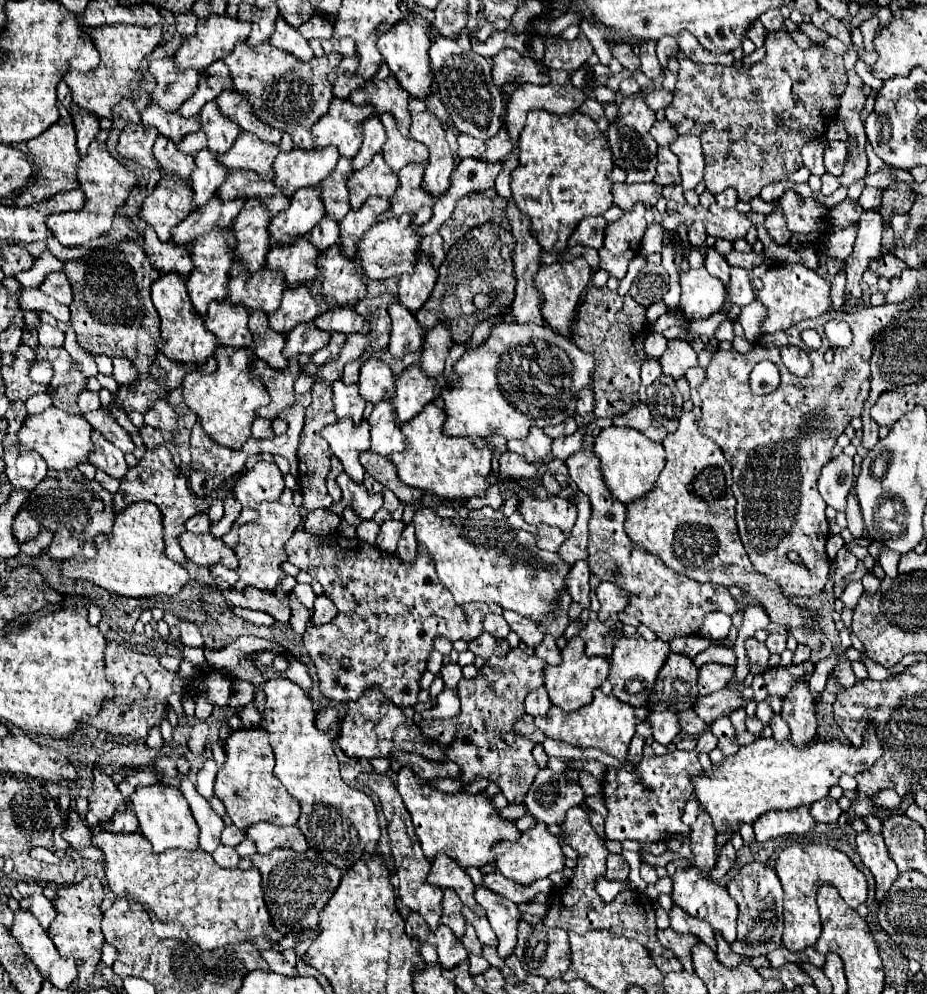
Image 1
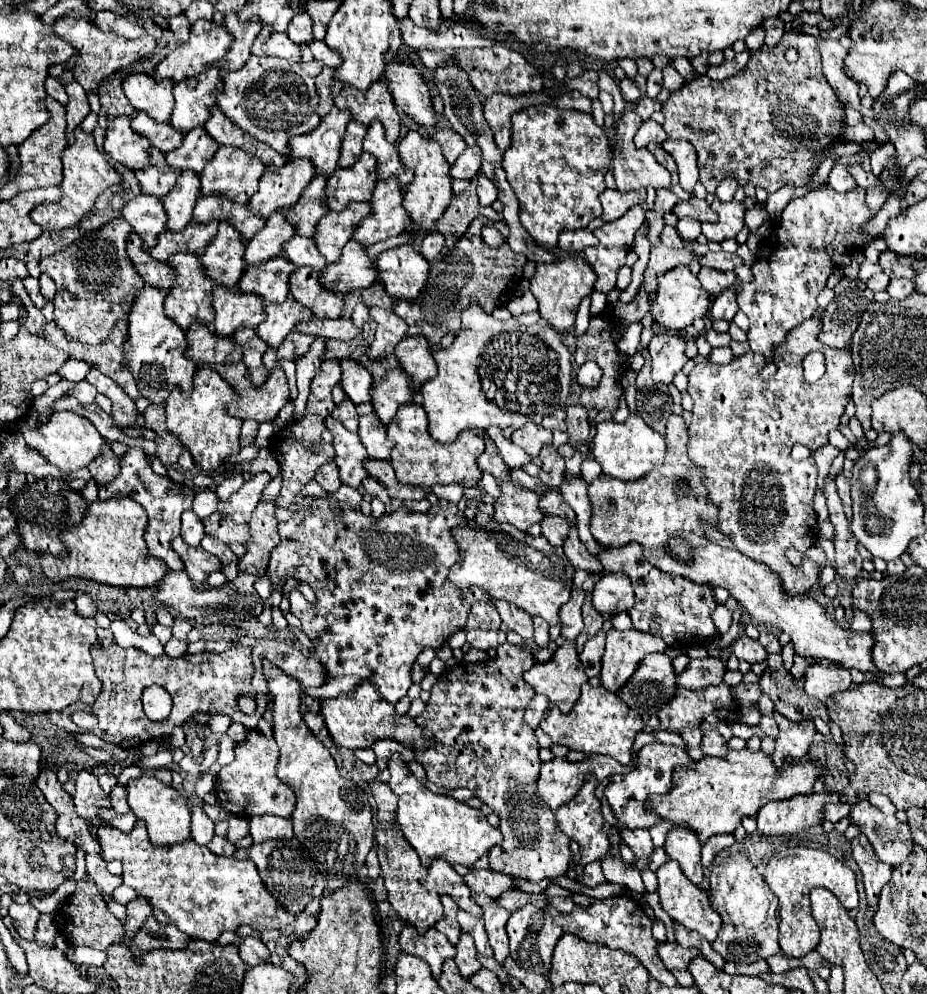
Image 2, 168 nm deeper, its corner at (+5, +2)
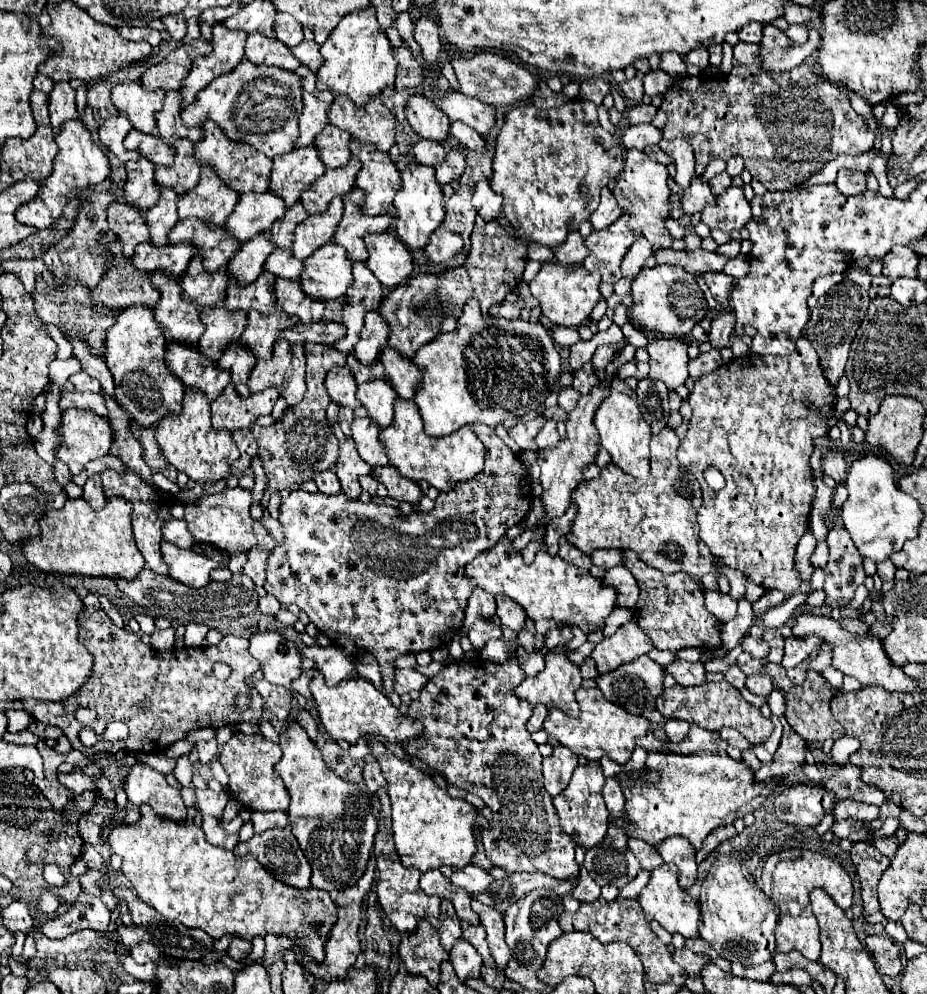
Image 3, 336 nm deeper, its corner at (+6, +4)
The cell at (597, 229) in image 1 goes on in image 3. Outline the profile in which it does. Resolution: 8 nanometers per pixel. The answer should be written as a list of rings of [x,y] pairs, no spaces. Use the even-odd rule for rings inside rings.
[[[572,231],[562,245],[554,247],[554,257],[562,265],[578,265],[584,261],[586,255],[588,255],[588,249],[578,231]]]

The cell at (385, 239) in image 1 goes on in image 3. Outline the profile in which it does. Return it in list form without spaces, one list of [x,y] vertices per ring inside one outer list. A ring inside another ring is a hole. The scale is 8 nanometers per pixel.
[[[326,243],[304,261],[300,287],[308,297],[328,301],[346,295],[352,279],[352,263],[344,257],[344,249],[336,243]]]

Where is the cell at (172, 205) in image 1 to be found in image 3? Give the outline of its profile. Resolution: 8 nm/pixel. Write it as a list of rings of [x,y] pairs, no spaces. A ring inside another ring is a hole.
[[[112,203],[106,209],[110,231],[122,243],[124,257],[132,257],[138,243],[148,241],[148,227],[144,225],[144,215],[136,209],[128,209],[124,203]]]

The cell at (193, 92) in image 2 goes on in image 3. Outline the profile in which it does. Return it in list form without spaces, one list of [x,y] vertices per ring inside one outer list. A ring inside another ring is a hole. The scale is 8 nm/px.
[[[176,91],[166,93],[164,107],[156,113],[156,133],[170,147],[174,147],[174,143],[178,139],[188,139],[188,141],[196,143],[202,137],[202,127],[184,129],[184,125],[180,121],[180,101],[176,101]]]

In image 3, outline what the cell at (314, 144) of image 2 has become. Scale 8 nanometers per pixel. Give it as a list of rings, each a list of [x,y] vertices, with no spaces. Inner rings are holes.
[[[314,145],[296,149],[274,159],[268,191],[278,195],[286,209],[290,209],[300,199],[300,193],[308,189],[308,185],[312,185],[312,181],[316,181],[316,177],[320,177],[324,171],[326,169],[320,165]]]

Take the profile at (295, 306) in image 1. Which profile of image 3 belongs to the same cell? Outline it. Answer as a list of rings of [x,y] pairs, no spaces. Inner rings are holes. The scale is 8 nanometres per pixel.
[[[276,309],[276,313],[270,315],[248,313],[248,325],[240,337],[240,343],[246,345],[256,359],[268,359],[276,341],[276,333],[292,327],[294,323],[296,319],[280,313],[280,309]]]

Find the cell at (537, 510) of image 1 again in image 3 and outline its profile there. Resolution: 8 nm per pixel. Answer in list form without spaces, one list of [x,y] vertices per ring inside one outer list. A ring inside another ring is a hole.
[[[472,423],[472,429],[486,449],[484,471],[440,493],[430,513],[404,517],[388,505],[348,501],[344,493],[328,497],[322,493],[292,491],[280,505],[280,523],[284,525],[286,539],[270,553],[264,589],[282,605],[296,605],[304,611],[310,621],[344,651],[354,655],[372,653],[380,663],[384,695],[392,693],[392,663],[398,655],[448,645],[456,631],[460,631],[468,597],[476,587],[476,583],[466,577],[464,565],[496,545],[508,527],[518,525],[526,517],[532,505],[532,481],[518,455],[512,453],[492,427]]]

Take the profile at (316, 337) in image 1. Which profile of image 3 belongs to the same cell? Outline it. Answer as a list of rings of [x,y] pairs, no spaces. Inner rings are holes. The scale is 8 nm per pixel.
[[[278,339],[268,361],[258,361],[250,371],[248,389],[252,393],[276,387],[288,405],[298,405],[304,391],[304,347],[288,345],[288,341]]]

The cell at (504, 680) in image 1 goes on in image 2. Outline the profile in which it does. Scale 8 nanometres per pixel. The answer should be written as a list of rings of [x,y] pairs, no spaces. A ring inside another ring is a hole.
[[[505,643],[497,647],[497,655],[483,663],[459,663],[439,675],[439,681],[431,689],[431,697],[421,715],[415,717],[419,727],[425,727],[433,733],[435,747],[425,751],[415,751],[417,761],[427,771],[427,779],[439,787],[457,789],[467,787],[475,791],[475,795],[487,803],[501,819],[503,843],[489,851],[489,865],[493,871],[509,873],[515,879],[527,879],[531,883],[539,883],[543,879],[553,879],[557,875],[567,873],[567,865],[571,863],[569,837],[559,831],[553,811],[549,811],[541,799],[537,799],[537,775],[539,775],[539,743],[533,735],[533,729],[523,721],[525,703],[535,695],[533,687],[523,681],[523,671],[533,667],[533,653]]]

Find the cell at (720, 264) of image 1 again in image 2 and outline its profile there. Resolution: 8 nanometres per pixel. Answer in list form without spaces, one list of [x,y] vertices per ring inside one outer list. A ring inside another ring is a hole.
[[[701,267],[697,277],[711,297],[719,295],[721,291],[725,291],[727,287],[737,283],[737,277],[735,277],[733,271],[717,271],[717,269],[711,269],[711,267]]]

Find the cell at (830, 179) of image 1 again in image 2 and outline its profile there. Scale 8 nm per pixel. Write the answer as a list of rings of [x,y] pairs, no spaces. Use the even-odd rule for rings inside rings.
[[[835,165],[829,173],[829,179],[827,179],[827,185],[831,185],[835,191],[843,193],[843,191],[849,191],[855,187],[855,181],[853,177],[847,173],[847,165]]]

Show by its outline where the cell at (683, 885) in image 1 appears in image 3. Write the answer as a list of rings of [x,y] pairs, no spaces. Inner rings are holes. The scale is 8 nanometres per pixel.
[[[660,865],[650,871],[650,881],[638,895],[638,903],[644,911],[646,921],[658,921],[668,933],[680,933],[682,937],[698,937],[698,921],[700,921],[700,907],[696,901],[678,887],[676,881],[676,865]]]

